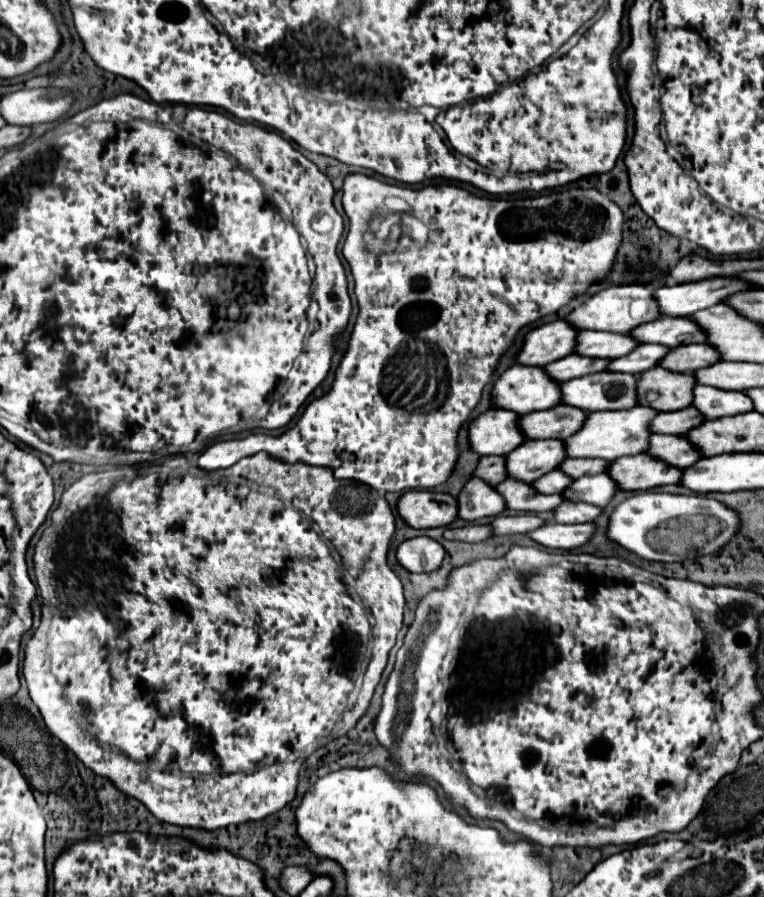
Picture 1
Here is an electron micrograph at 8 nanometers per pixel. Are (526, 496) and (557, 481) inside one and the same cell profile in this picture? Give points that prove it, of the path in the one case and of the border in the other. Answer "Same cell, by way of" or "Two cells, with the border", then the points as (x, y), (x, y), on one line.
Two cells, with the border (531, 484), (532, 489), (535, 489), (538, 493), (544, 495), (562, 494)

